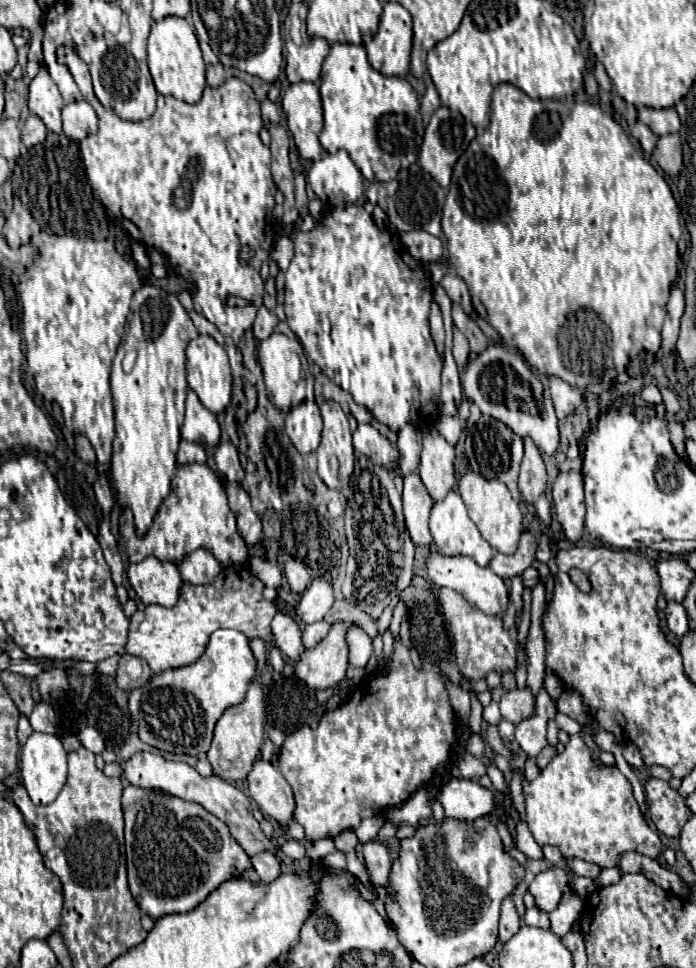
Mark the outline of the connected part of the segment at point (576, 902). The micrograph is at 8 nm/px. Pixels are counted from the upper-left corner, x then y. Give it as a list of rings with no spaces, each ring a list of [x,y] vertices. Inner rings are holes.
[[[576,894],[564,896],[564,900],[560,902],[560,906],[548,914],[548,918],[550,918],[550,930],[556,936],[560,936],[560,938],[564,934],[568,934],[572,922],[580,916],[582,908],[584,908],[584,904],[582,904],[580,896],[576,896]]]

